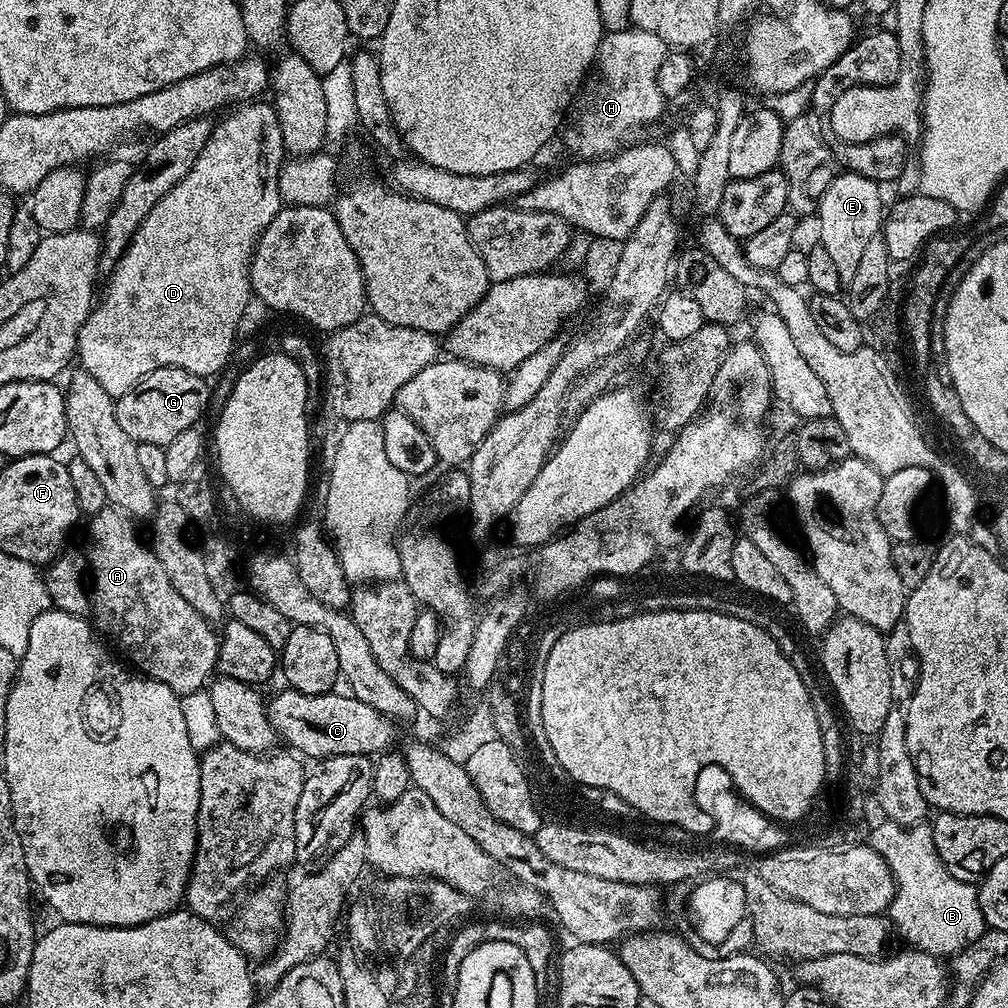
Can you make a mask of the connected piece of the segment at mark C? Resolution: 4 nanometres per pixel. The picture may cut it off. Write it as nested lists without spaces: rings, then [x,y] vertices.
[[[285,687],[283,691],[273,700],[267,701],[268,717],[277,737],[283,743],[285,740],[293,753],[301,757],[313,756],[313,761],[319,762],[329,756],[371,757],[373,754],[387,752],[393,747],[393,721],[374,710],[374,706],[366,706],[366,702],[356,696],[339,696],[339,691],[336,690],[317,696],[307,696],[290,687]]]

